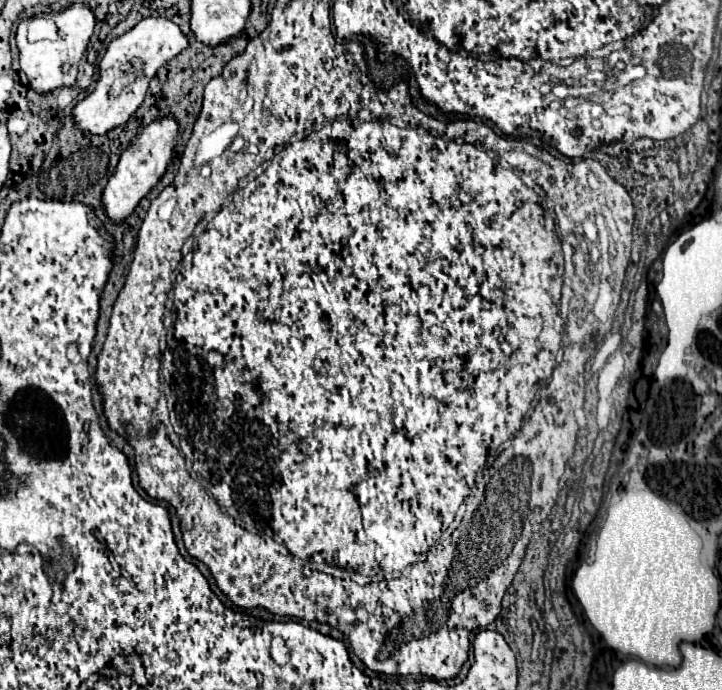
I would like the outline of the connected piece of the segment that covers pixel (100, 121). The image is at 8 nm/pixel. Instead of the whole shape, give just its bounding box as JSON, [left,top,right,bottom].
[73,18,187,134]

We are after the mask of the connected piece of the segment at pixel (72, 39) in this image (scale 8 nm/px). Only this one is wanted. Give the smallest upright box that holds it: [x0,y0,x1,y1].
[15,4,95,94]

